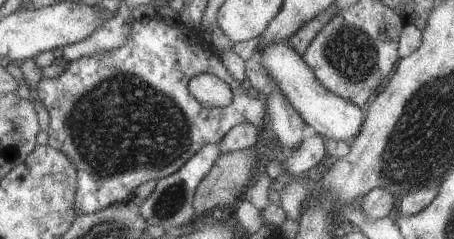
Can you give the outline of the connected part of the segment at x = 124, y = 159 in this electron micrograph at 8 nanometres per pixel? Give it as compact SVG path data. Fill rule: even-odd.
M158 17L133 21L123 46L68 61L61 75L39 79L36 91L50 118L46 144L63 152L76 170L74 211L77 215L97 212L114 202L129 201L136 186L175 172L204 144L217 145L228 130L242 122L252 124L258 130L266 126L263 98L258 101L248 98L245 90L239 87L239 78L229 76L221 58L205 50L196 39L179 22L167 25ZM201 73L212 74L229 87L232 99L227 106L204 107L191 96L187 90L189 79Z

